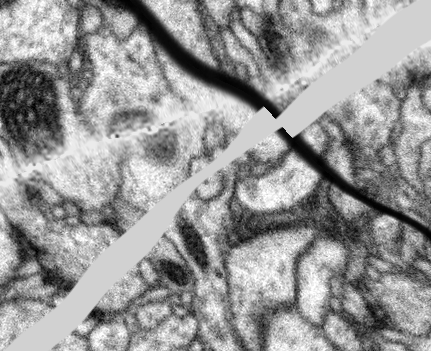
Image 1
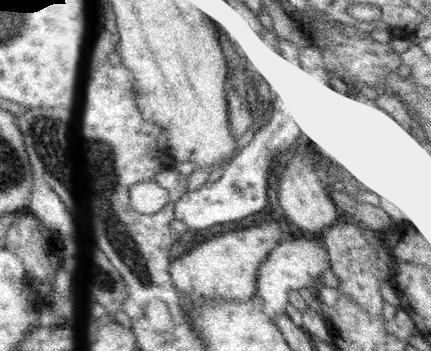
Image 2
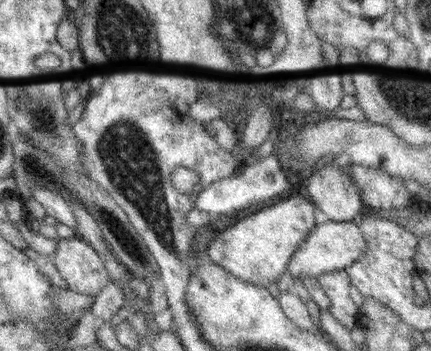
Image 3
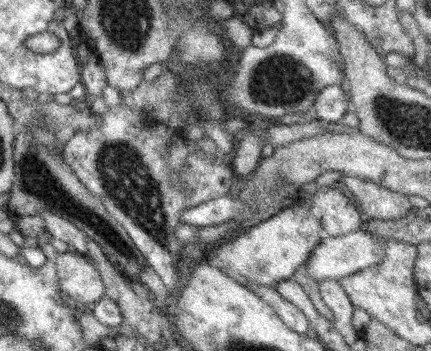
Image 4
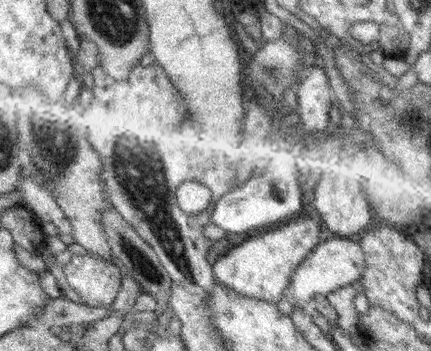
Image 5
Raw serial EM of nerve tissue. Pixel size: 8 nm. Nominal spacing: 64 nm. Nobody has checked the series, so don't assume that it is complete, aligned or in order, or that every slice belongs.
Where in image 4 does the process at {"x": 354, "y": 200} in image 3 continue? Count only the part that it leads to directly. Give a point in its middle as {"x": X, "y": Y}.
{"x": 340, "y": 216}

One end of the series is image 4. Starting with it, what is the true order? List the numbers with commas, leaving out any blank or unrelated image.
4, 3, 5, 2, 1

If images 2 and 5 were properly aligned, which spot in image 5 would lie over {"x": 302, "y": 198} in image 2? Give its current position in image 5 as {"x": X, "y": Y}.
{"x": 338, "y": 197}

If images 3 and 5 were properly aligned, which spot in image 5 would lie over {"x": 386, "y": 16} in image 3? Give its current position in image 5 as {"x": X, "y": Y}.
{"x": 378, "y": 1}

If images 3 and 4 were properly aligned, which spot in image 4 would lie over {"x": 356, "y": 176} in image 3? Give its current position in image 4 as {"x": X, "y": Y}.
{"x": 356, "y": 190}

